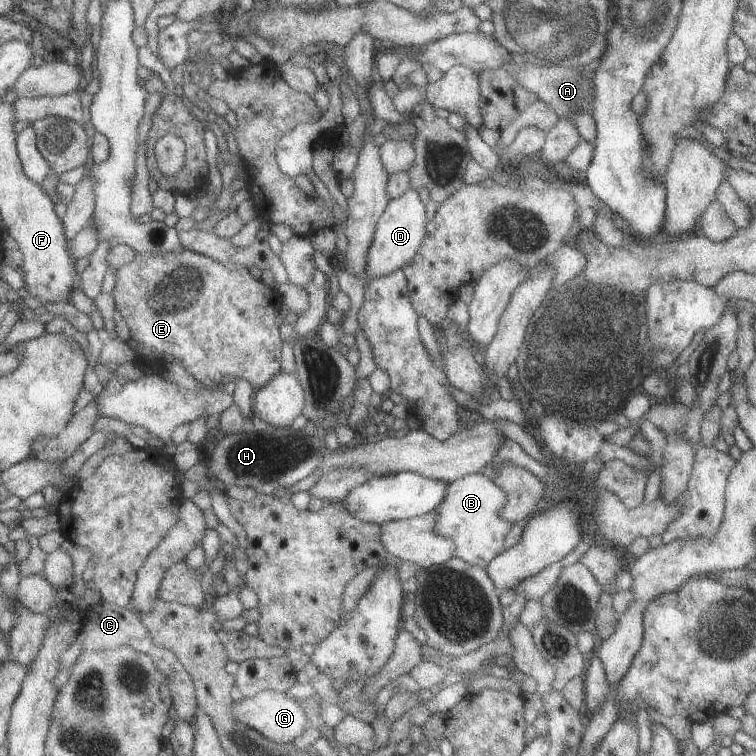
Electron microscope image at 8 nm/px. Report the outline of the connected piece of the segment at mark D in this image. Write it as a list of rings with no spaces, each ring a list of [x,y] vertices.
[[[412,187],[404,196],[394,199],[379,222],[374,242],[370,247],[367,268],[370,278],[386,277],[409,265],[417,257],[428,236],[428,225],[426,203],[418,189]]]

